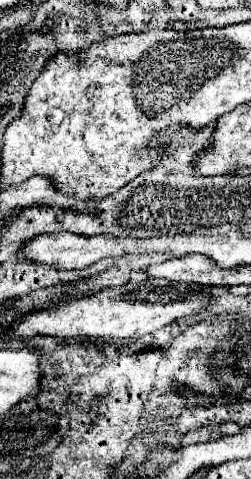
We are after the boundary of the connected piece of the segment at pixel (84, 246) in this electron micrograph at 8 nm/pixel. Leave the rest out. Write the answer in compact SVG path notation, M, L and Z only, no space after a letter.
M55 232L55 234L39 234L29 238L27 242L21 244L19 256L39 262L39 264L49 264L55 266L57 270L81 270L85 266L91 266L107 256L125 256L131 252L131 244L125 238L117 238L111 234L97 234L97 236L81 236L73 232Z

